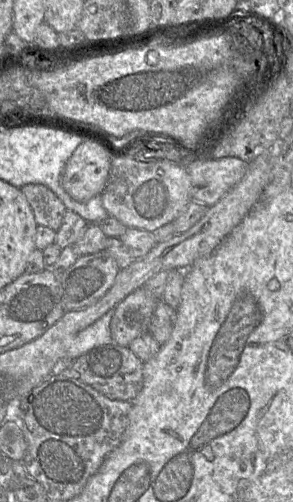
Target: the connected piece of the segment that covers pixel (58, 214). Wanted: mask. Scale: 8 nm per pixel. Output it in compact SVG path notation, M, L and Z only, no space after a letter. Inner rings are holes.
M42 184L24 185L20 190L33 211L37 225L57 231L67 210L63 202Z

